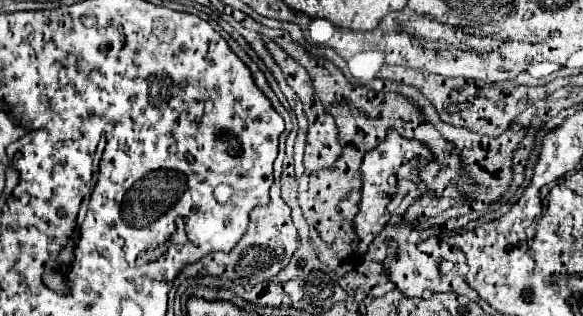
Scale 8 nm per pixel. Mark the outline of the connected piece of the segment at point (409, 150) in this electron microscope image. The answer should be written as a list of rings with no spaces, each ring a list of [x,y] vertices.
[[[395,128],[387,130],[385,140],[379,142],[377,148],[365,152],[363,162],[361,162],[361,174],[363,174],[363,186],[361,186],[361,200],[359,200],[359,212],[353,220],[353,232],[357,236],[357,246],[359,246],[359,256],[363,256],[373,242],[373,238],[387,226],[391,214],[387,206],[391,204],[393,198],[399,196],[399,178],[397,178],[397,168],[409,162],[415,156],[429,156],[433,154],[423,142],[419,140],[407,140],[403,138]]]

